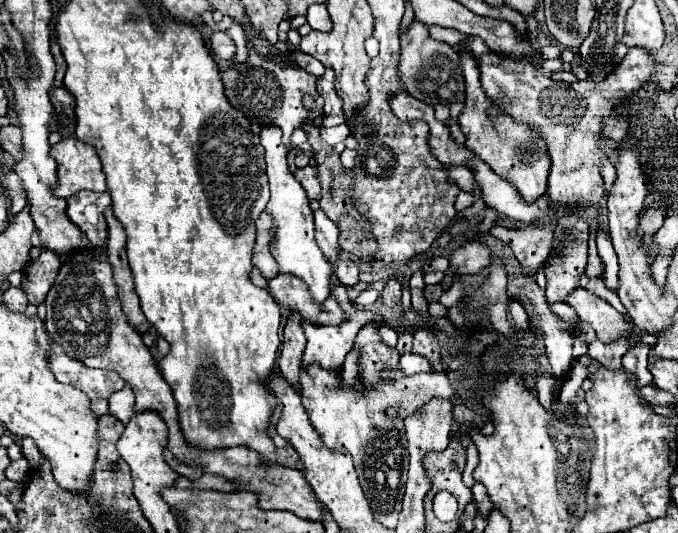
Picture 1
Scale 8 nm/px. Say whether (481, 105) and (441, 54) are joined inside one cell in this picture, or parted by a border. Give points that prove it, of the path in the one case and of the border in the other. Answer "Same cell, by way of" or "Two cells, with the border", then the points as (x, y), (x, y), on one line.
Two cells, with the border (457, 120), (460, 116), (460, 113), (462, 112), (463, 104), (465, 103), (465, 79), (464, 74), (462, 73), (462, 64), (460, 61), (459, 49)

